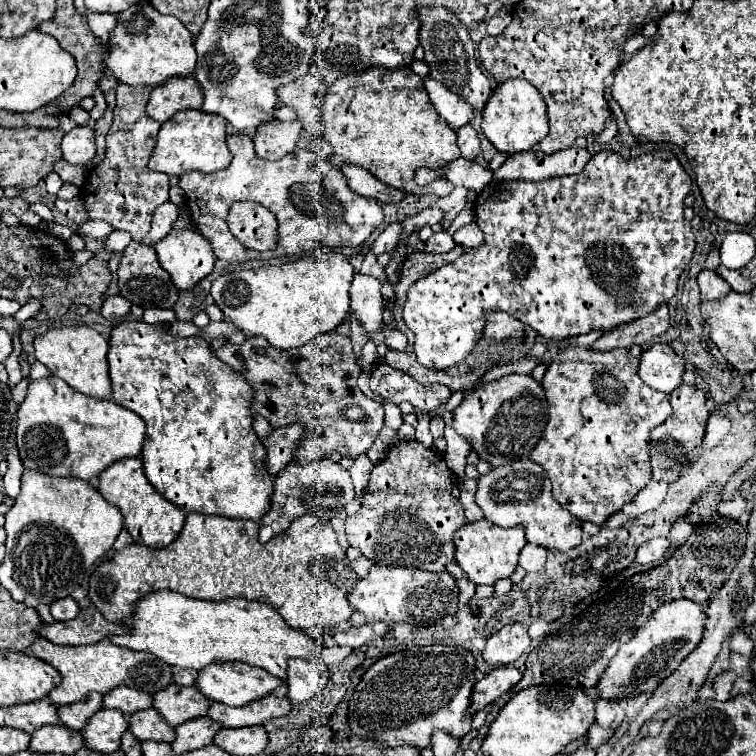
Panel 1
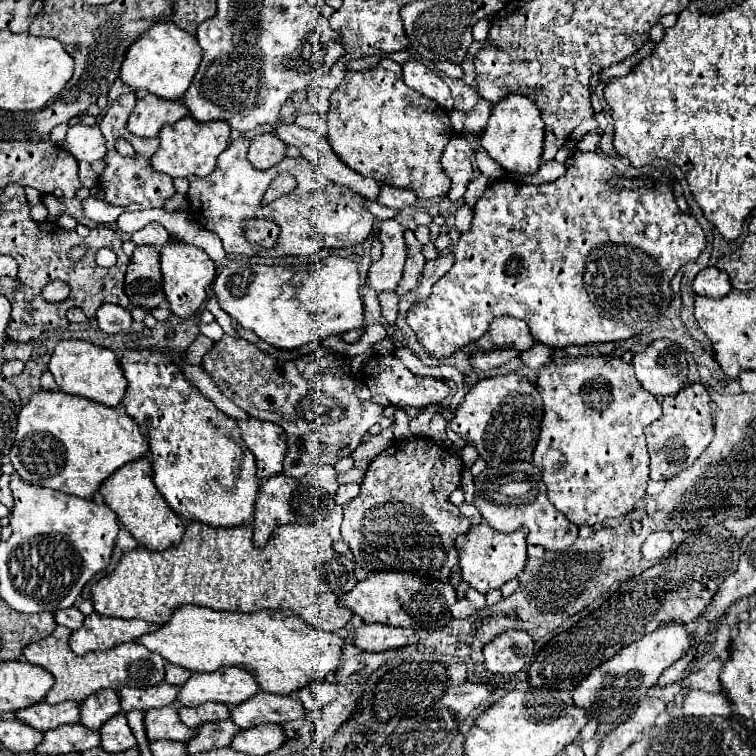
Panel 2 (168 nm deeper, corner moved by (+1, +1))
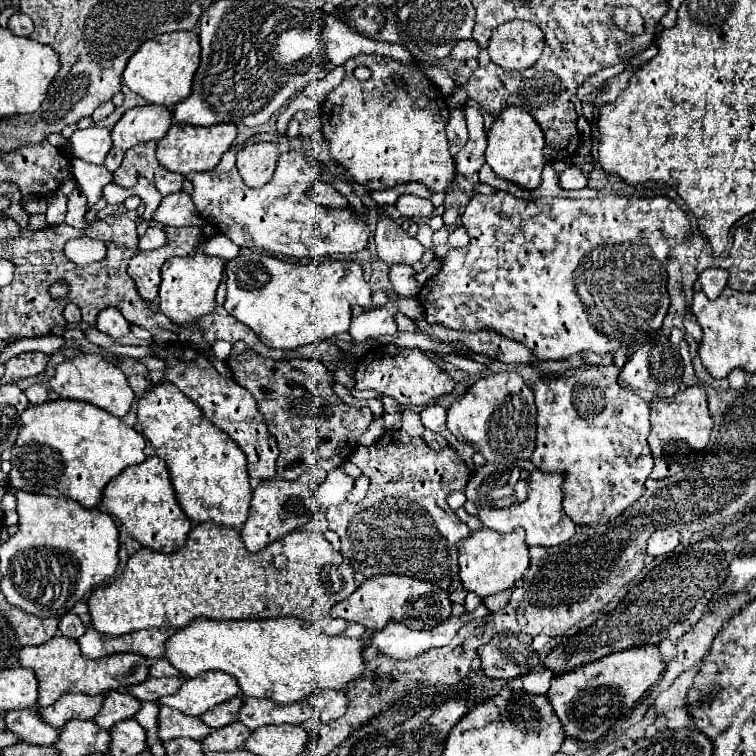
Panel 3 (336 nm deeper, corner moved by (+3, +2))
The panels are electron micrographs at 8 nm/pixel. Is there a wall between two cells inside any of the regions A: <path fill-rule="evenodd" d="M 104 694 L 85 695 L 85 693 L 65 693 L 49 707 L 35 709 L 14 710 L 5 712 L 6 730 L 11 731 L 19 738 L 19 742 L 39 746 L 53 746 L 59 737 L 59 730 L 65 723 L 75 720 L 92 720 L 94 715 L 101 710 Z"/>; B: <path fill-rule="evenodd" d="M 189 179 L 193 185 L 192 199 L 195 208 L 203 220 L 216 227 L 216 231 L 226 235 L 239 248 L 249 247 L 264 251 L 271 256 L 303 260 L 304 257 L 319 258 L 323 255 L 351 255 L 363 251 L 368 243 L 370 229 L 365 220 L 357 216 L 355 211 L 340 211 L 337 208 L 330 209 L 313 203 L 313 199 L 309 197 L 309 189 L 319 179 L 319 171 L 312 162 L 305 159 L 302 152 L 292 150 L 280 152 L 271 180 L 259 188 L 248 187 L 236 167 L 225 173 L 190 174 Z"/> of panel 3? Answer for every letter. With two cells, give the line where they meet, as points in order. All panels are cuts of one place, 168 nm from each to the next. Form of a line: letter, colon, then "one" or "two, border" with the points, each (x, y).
A: two, border (35, 709), (42, 718), (58, 730)
B: one

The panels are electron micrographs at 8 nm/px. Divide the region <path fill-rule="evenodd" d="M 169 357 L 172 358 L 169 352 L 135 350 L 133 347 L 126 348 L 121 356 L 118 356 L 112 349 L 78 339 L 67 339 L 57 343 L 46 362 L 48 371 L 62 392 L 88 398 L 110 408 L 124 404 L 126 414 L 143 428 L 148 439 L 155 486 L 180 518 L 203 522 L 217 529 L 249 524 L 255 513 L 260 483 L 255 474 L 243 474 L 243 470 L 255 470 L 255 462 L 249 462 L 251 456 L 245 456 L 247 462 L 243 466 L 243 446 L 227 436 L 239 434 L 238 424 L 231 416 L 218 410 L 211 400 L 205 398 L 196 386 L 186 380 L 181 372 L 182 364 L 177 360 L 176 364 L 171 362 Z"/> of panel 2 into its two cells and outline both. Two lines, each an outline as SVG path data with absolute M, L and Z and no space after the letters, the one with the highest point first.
M67 339L57 343L46 362L48 371L51 372L62 392L88 398L110 408L117 408L125 397L128 382L121 368L119 356L112 349L78 339Z
M133 347L126 348L126 350L122 352L121 356L119 356L121 368L128 382L122 403L126 408L126 414L131 416L131 418L133 418L133 420L143 428L145 437L148 439L150 451L149 457L154 469L155 486L157 486L159 492L161 492L161 495L165 498L167 504L169 504L169 507L171 507L172 510L175 511L175 513L177 513L177 515L182 519L185 518L185 520L203 522L203 524L207 524L207 526L212 526L217 529L249 524L252 522L251 520L253 520L253 515L255 513L255 503L257 501L260 483L256 480L255 474L243 474L243 470L245 470L245 472L247 472L249 468L251 468L251 470L255 470L255 462L249 462L249 458L251 458L251 456L245 456L245 458L247 458L247 462L245 462L245 466L243 466L243 464L241 464L241 460L243 460L243 446L241 446L239 442L235 442L233 438L229 438L229 436L227 436L227 434L239 434L238 424L231 416L228 416L227 414L224 414L223 411L218 410L211 400L205 398L196 386L186 380L181 372L182 364L177 362L177 360L175 360L176 364L175 362L171 362L169 357L172 358L172 354L169 352L155 352L141 349L135 350Z

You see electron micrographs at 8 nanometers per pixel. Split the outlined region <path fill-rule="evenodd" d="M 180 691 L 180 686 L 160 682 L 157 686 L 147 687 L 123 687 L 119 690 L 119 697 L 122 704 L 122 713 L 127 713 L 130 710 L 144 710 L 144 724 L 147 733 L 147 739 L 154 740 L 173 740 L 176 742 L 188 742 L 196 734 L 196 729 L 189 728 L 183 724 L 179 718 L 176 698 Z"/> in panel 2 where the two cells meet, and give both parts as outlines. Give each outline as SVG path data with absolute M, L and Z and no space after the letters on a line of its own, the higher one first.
M165 681L160 682L157 686L123 687L118 691L122 713L130 710L149 711L177 704L178 691L180 691L180 686L167 684Z
M177 704L145 711L144 724L150 741L167 739L186 743L196 734L196 729L189 728L179 718Z

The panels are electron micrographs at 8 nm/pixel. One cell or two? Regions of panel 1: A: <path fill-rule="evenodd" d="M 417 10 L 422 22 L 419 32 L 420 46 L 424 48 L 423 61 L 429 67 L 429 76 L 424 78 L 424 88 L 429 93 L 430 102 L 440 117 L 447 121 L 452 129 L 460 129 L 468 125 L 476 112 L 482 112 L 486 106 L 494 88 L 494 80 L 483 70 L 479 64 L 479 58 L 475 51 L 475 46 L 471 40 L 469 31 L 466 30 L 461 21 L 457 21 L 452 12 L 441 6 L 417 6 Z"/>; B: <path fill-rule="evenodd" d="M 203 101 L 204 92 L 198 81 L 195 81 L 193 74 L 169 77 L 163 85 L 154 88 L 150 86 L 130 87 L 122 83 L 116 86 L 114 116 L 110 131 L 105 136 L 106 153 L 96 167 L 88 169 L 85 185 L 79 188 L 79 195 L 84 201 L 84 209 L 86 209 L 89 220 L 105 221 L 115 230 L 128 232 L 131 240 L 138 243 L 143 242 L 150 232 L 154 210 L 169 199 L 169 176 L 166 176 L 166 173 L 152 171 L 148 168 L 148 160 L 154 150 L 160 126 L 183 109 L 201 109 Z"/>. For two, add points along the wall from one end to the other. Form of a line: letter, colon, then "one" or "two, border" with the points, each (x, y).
A: two, border (428, 76), (438, 80), (446, 88), (465, 100), (476, 111)
B: two, border (152, 88), (147, 98), (145, 112), (160, 124)

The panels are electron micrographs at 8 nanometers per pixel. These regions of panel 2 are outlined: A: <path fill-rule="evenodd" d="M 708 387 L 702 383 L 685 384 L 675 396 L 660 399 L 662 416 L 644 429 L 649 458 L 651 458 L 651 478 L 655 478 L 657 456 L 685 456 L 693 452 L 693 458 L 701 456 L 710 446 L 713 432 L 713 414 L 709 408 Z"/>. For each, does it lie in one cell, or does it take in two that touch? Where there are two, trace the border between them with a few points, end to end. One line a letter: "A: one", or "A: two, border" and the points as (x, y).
A: one

